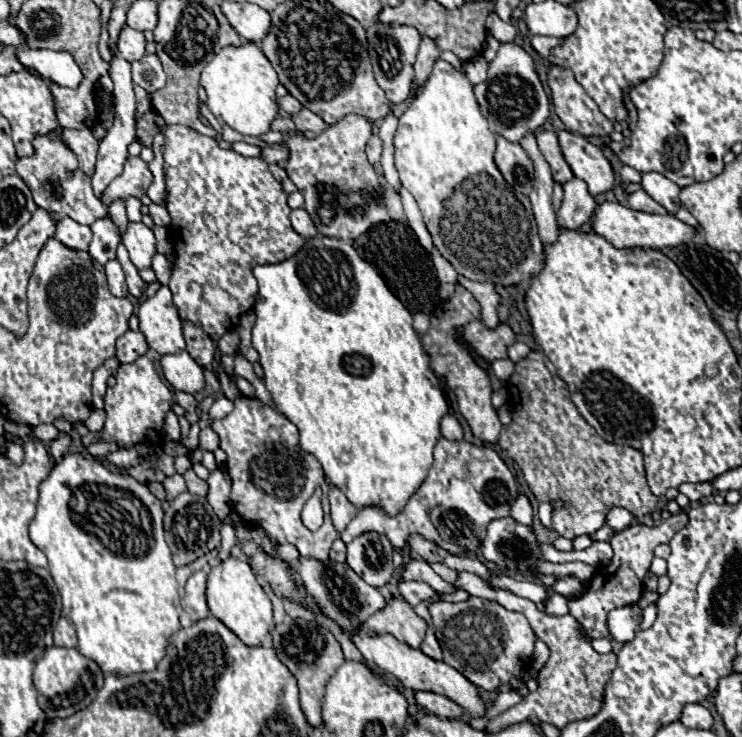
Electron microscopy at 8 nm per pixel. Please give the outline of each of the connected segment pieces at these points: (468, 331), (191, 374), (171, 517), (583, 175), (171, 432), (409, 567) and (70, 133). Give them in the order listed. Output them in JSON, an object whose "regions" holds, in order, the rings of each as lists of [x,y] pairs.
{"regions":[[[[473,320],[465,326],[463,338],[475,350],[477,356],[485,358],[487,362],[493,362],[499,358],[507,358],[507,346],[511,340],[505,340],[503,334],[511,334],[513,338],[513,330],[507,324],[499,324],[497,328],[485,328],[481,320]]],[[[185,350],[177,354],[161,356],[161,368],[163,368],[167,382],[175,390],[195,394],[195,392],[201,392],[205,386],[203,368]]],[[[183,492],[173,502],[167,504],[165,536],[167,536],[167,544],[171,546],[175,566],[185,566],[185,564],[197,560],[201,554],[207,554],[211,550],[209,542],[211,542],[213,532],[219,532],[219,518],[215,516],[215,512],[211,510],[211,506],[207,504],[207,500],[203,496]]],[[[561,130],[557,136],[565,160],[569,162],[573,174],[587,182],[591,196],[609,192],[615,186],[615,172],[601,148],[591,144],[587,138],[565,130]]],[[[169,412],[167,418],[165,418],[163,436],[165,438],[179,438],[179,422],[177,422],[177,416],[173,412]]],[[[411,560],[411,562],[407,562],[403,566],[403,570],[401,570],[401,580],[421,580],[421,582],[427,582],[433,590],[437,590],[441,594],[449,594],[449,592],[455,590],[449,582],[445,582],[441,576],[437,576],[425,560],[419,560],[419,562]]],[[[61,130],[67,146],[77,154],[81,170],[91,176],[95,168],[95,158],[97,158],[97,138],[91,134],[91,130]]]]}

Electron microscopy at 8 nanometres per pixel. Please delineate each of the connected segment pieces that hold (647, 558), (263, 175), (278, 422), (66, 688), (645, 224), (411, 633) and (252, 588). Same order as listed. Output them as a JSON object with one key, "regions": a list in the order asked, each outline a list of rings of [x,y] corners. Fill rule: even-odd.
{"regions":[[[[679,512],[669,516],[667,520],[663,520],[657,526],[643,526],[643,524],[633,524],[621,532],[617,532],[611,540],[613,546],[613,560],[615,560],[615,572],[611,572],[611,568],[603,568],[599,570],[591,582],[585,594],[581,594],[577,600],[571,598],[568,600],[569,614],[575,616],[585,632],[591,638],[609,638],[609,628],[607,628],[607,614],[615,608],[627,606],[627,604],[635,604],[641,594],[643,594],[643,576],[649,570],[649,564],[653,560],[653,550],[661,544],[661,542],[671,542],[671,538],[687,524],[687,514]]],[[[183,124],[165,126],[163,136],[167,210],[171,214],[169,238],[175,248],[175,266],[169,282],[173,304],[177,306],[183,320],[199,324],[205,334],[217,342],[227,330],[237,326],[241,312],[249,310],[255,302],[257,282],[251,268],[257,264],[275,264],[293,256],[303,246],[303,238],[293,232],[289,222],[291,208],[287,204],[287,194],[283,192],[281,182],[273,178],[268,164],[262,158],[245,158],[235,150],[223,150],[215,138],[203,136]]],[[[239,396],[235,400],[235,408],[231,414],[227,414],[221,420],[213,420],[209,426],[219,436],[221,448],[227,452],[227,472],[233,478],[233,496],[231,496],[233,498],[233,510],[237,514],[241,514],[247,522],[255,522],[255,524],[263,526],[267,530],[267,534],[271,538],[275,538],[279,544],[289,542],[289,544],[297,546],[301,556],[325,560],[329,556],[331,544],[339,538],[339,532],[333,528],[333,522],[329,520],[329,500],[327,500],[329,484],[325,480],[325,472],[323,472],[319,460],[301,450],[297,426],[293,422],[289,422],[281,412],[265,406],[257,398],[245,398],[245,396]],[[317,486],[321,486],[321,490],[323,490],[321,504],[325,510],[325,522],[317,532],[311,532],[301,522],[301,508],[313,496]]],[[[47,648],[33,670],[33,684],[39,692],[39,706],[47,718],[65,718],[73,716],[73,712],[79,712],[81,708],[87,708],[97,694],[97,670],[99,666],[85,658],[77,648]]],[[[603,202],[601,206],[597,206],[593,218],[591,218],[591,230],[599,236],[603,236],[605,240],[609,240],[609,244],[613,244],[619,250],[627,250],[627,248],[651,248],[651,250],[661,250],[661,248],[673,248],[685,244],[689,244],[695,230],[687,224],[683,224],[681,220],[677,220],[671,214],[647,214],[647,212],[637,212],[631,210],[627,206],[621,206],[619,202]]],[[[399,594],[391,596],[387,606],[381,612],[375,612],[365,624],[377,634],[393,634],[397,640],[407,642],[411,648],[419,648],[427,632],[427,622]]],[[[229,556],[211,568],[207,578],[207,604],[211,614],[219,618],[229,630],[233,630],[247,646],[272,647],[272,634],[275,630],[272,604],[247,562]]]]}

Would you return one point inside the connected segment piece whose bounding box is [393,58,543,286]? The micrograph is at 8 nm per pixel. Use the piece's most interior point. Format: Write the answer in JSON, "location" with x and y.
{"location":[444,149]}

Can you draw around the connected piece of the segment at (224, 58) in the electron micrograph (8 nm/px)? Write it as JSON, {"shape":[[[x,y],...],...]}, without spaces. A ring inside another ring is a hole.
{"shape":[[[253,42],[221,48],[221,52],[217,52],[217,56],[201,72],[199,82],[207,92],[207,108],[215,114],[215,118],[245,136],[261,136],[267,132],[269,122],[279,112],[275,98],[275,88],[279,84],[277,72],[263,50]]]}

